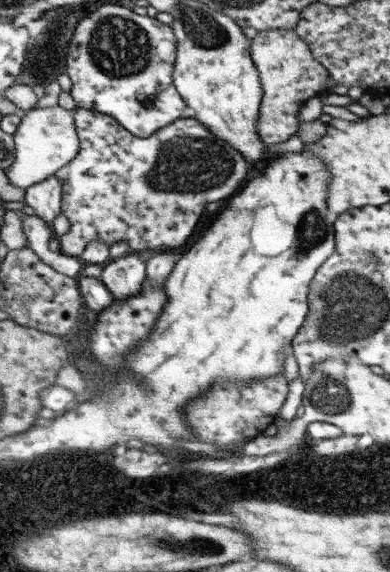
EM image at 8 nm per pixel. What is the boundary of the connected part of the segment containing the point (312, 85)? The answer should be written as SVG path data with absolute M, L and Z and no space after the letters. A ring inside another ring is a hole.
M292 30L258 31L250 40L249 51L262 91L256 132L266 146L287 141L298 127L299 107L309 97L318 95L329 76L327 70Z

